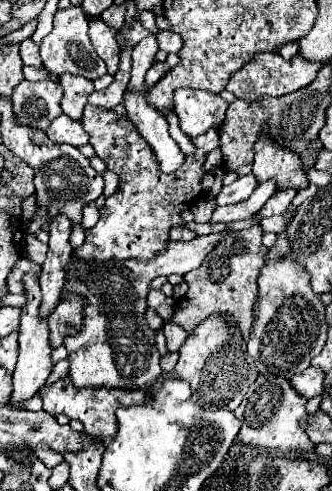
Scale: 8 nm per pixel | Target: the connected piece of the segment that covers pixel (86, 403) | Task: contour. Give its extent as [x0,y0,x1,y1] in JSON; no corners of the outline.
[39,376,145,444]

